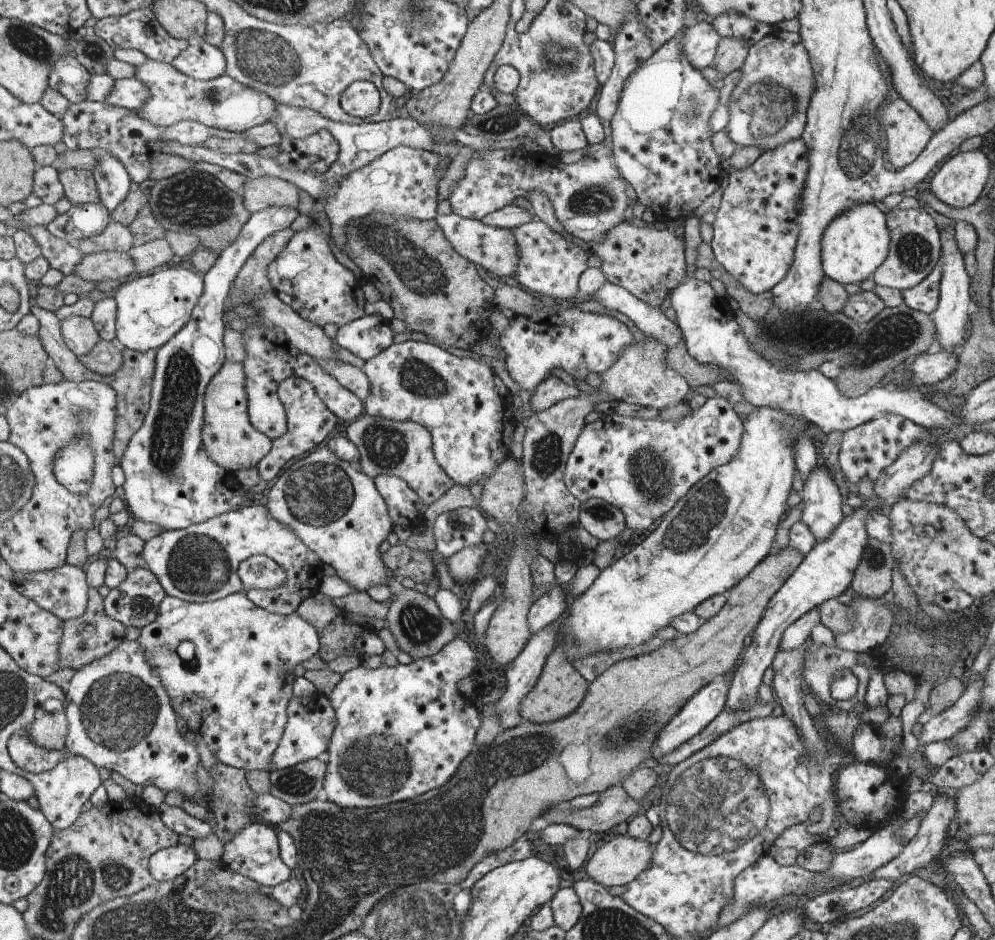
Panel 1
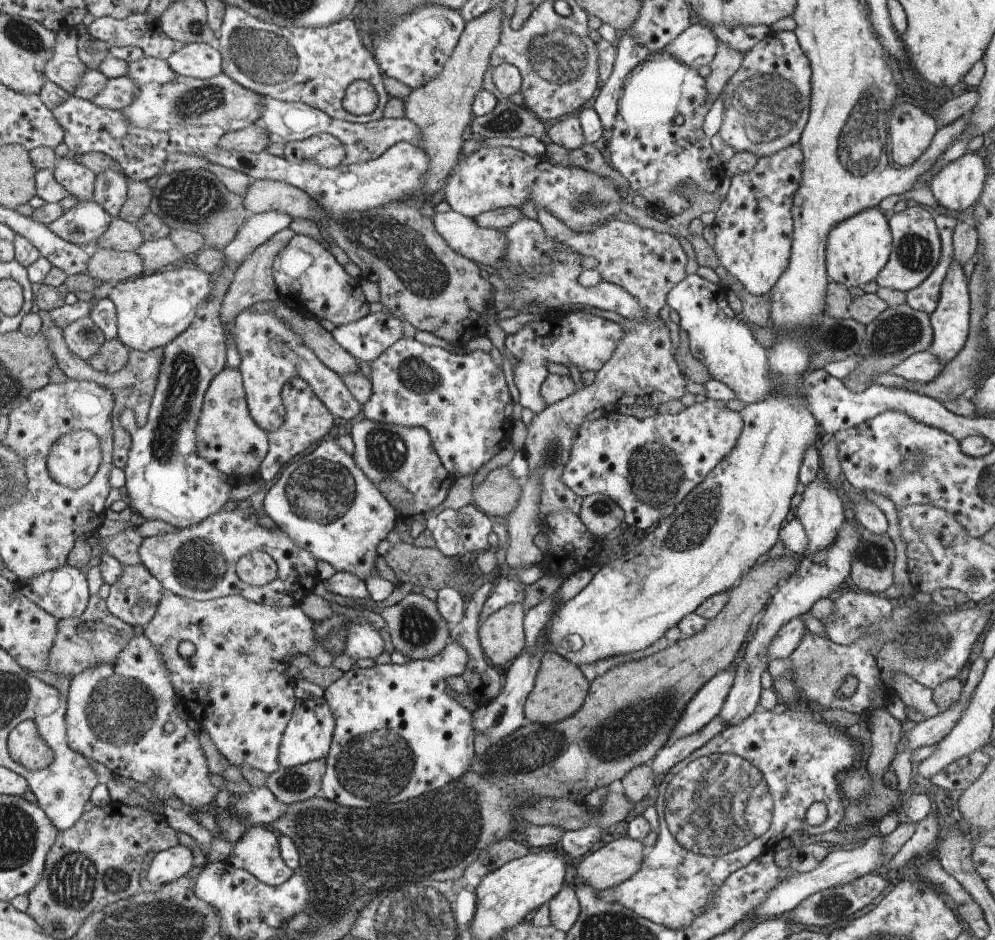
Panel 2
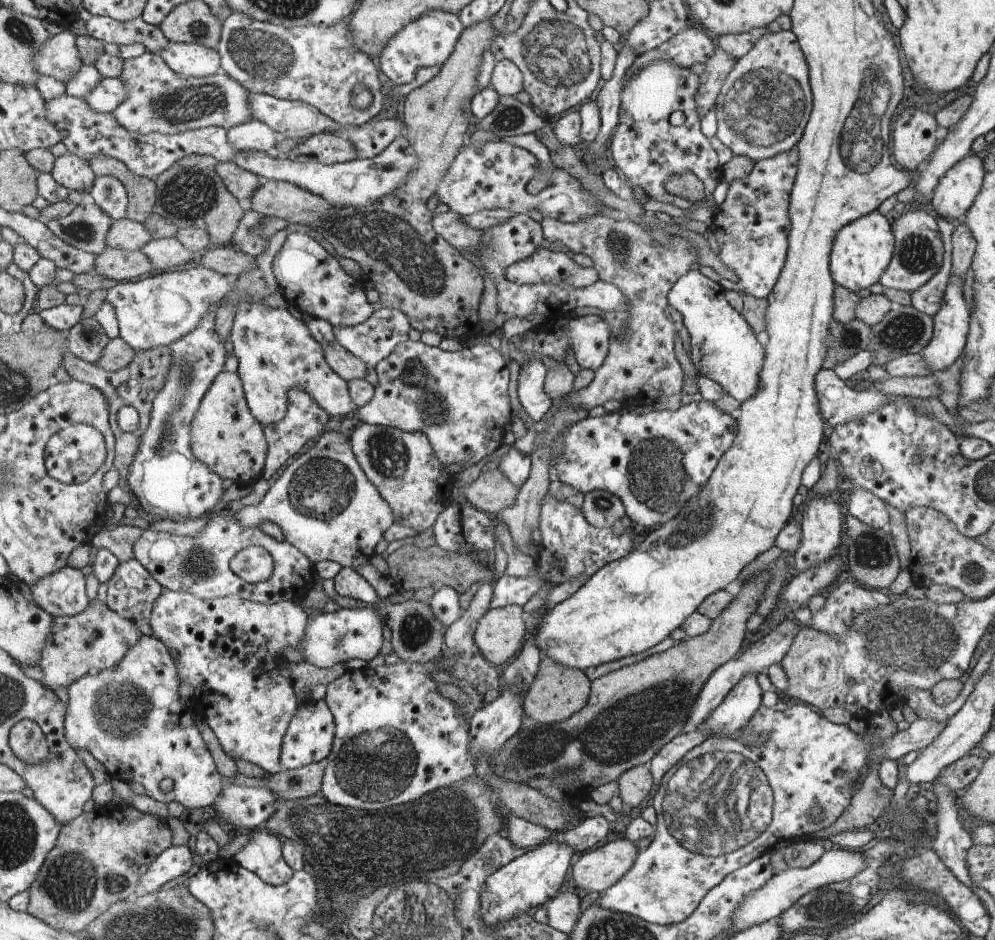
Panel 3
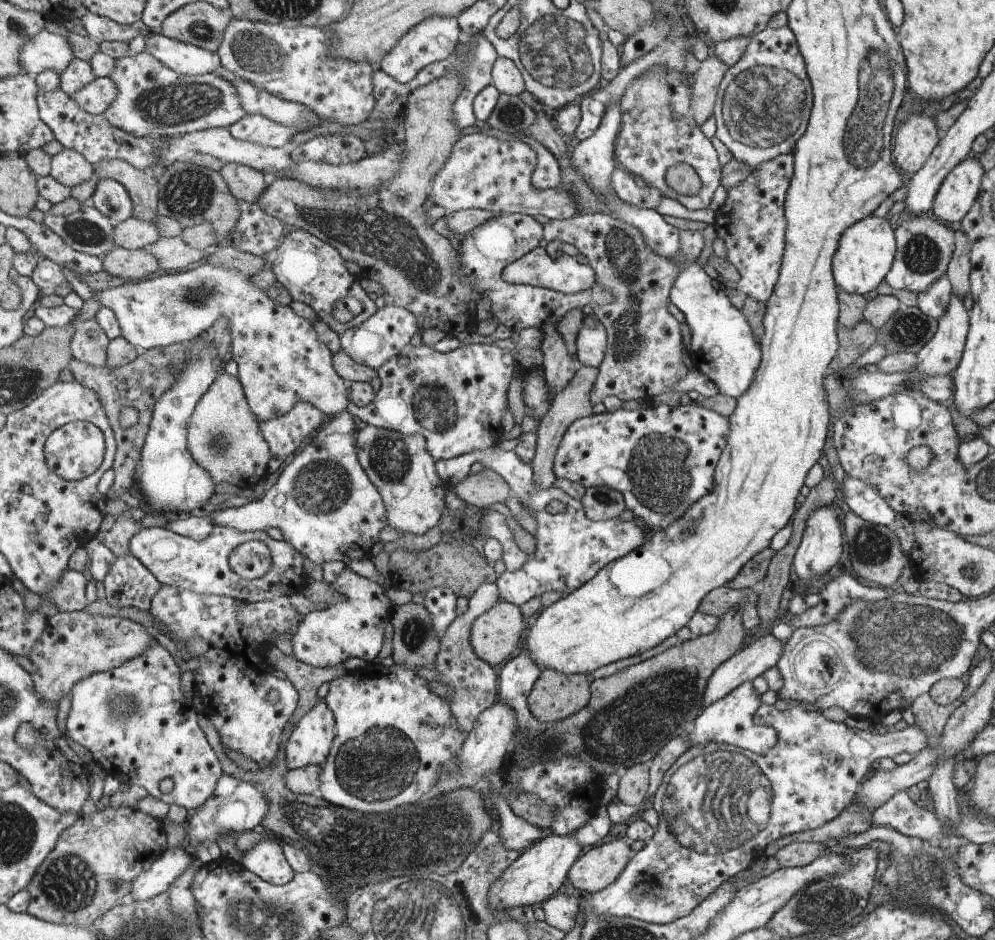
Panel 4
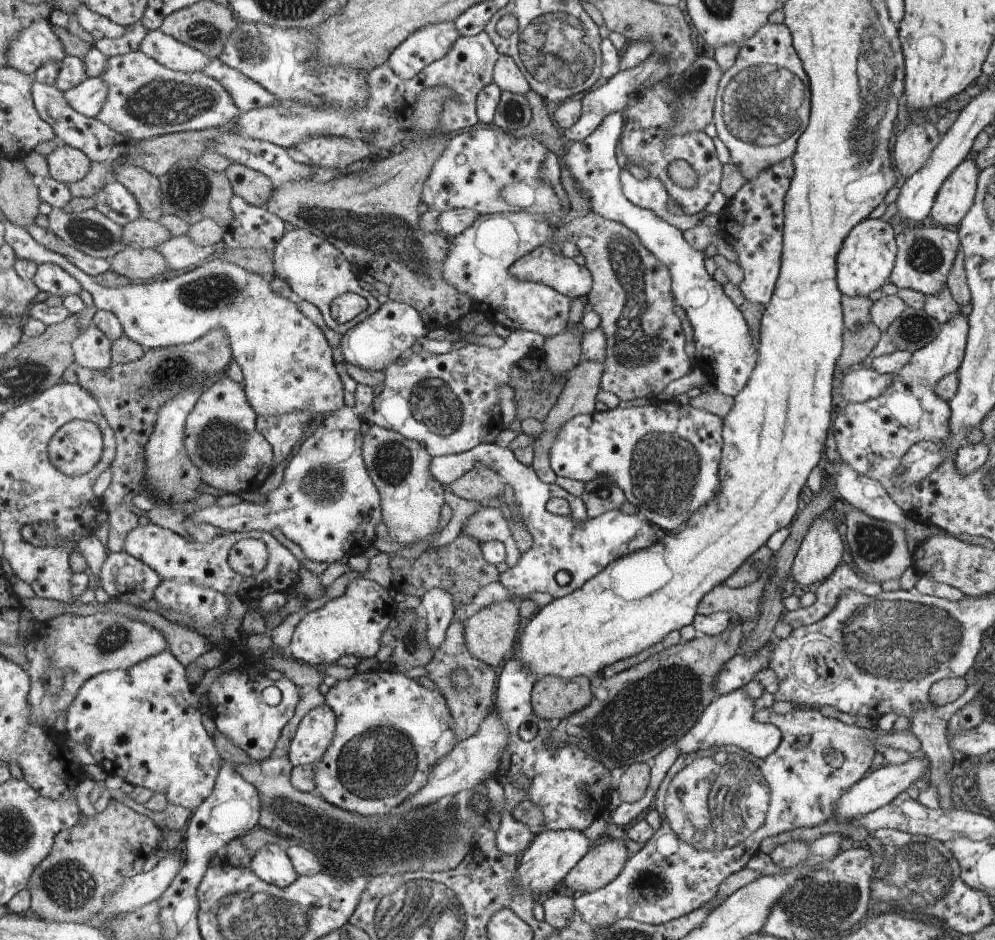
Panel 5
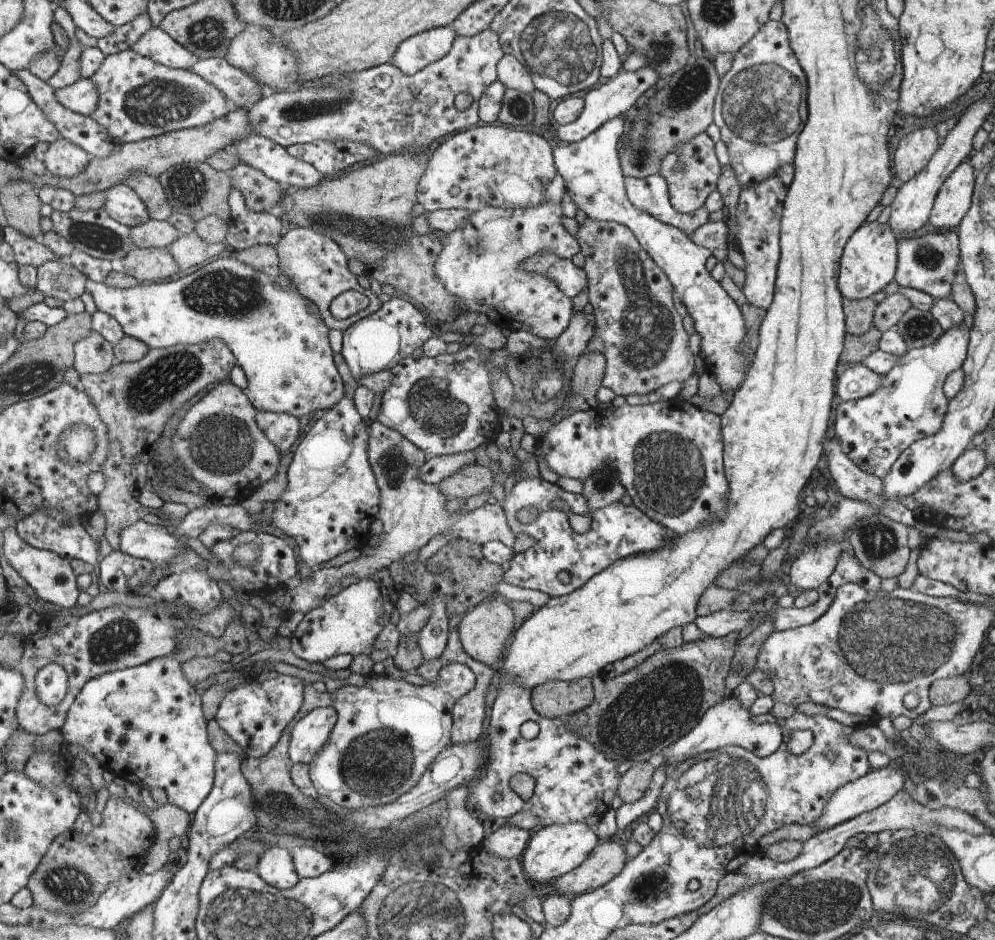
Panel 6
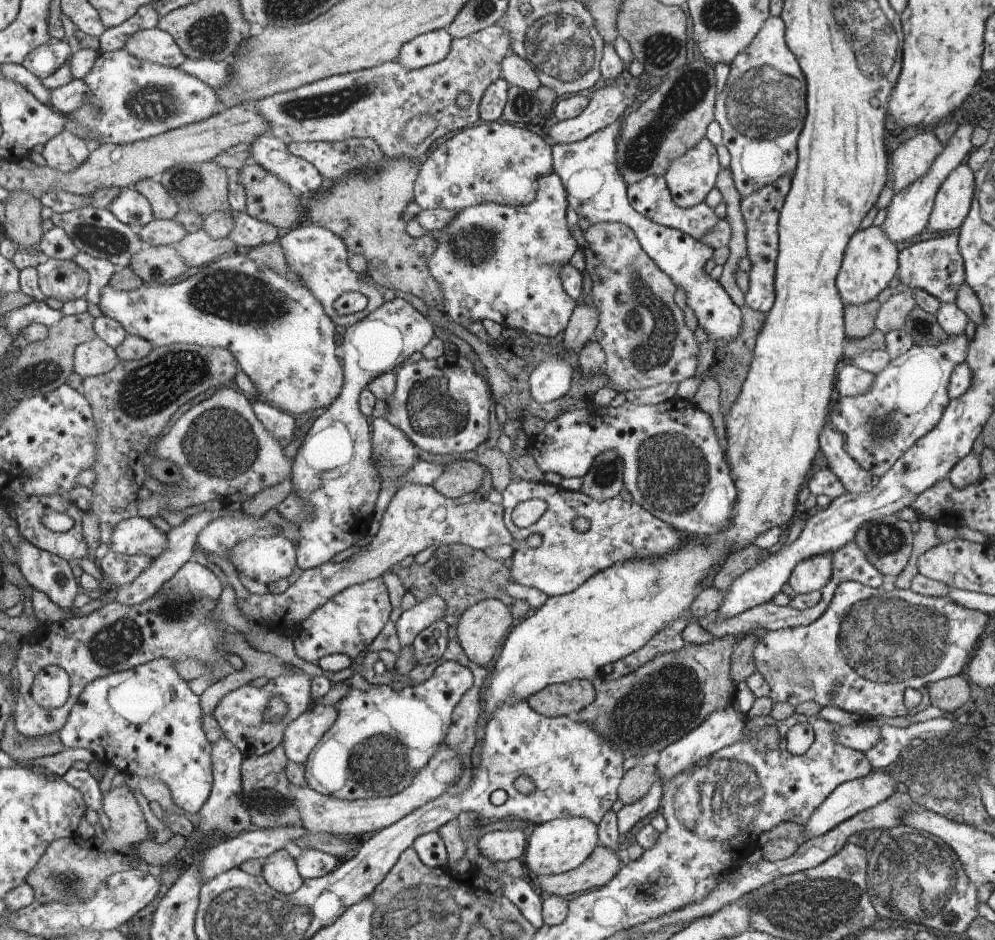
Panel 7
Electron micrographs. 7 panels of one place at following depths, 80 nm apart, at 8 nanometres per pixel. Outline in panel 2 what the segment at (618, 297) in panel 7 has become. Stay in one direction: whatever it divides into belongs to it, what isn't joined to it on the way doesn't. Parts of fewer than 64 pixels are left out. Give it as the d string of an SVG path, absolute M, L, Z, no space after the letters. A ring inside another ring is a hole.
M538 209L537 220L543 223L548 236L557 243L565 244L572 252L582 256L594 256L598 260L598 272L604 282L617 284L627 290L639 301L640 310L644 310L642 323L633 321L634 330L626 330L611 360L596 371L591 386L577 389L575 394L548 405L538 416L534 415L527 426L524 454L527 458L529 474L539 475L539 514L542 524L549 514L572 511L579 514L583 498L571 490L563 481L563 470L571 458L571 448L578 429L586 416L596 408L608 404L636 403L638 398L658 407L663 402L680 400L688 394L688 384L682 366L676 360L676 342L672 342L672 326L664 322L664 306L668 306L671 290L688 276L688 266L692 266L692 254L684 250L676 234L656 232L640 227L633 222L612 219L600 223L589 233L572 230L563 220L556 218L546 209Z

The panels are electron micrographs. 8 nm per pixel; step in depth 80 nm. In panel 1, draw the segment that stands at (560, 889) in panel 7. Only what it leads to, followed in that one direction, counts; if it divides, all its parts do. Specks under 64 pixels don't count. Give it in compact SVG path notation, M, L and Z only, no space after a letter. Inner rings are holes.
M625 833L601 846L586 860L581 874L606 888L626 886L652 866L654 846Z

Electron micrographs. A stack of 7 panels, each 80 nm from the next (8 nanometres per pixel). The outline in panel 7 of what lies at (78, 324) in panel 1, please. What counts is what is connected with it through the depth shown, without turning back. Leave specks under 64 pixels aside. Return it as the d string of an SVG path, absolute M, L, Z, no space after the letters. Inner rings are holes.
M99 337L84 342L76 350L75 372L83 379L104 375L119 365L118 352Z

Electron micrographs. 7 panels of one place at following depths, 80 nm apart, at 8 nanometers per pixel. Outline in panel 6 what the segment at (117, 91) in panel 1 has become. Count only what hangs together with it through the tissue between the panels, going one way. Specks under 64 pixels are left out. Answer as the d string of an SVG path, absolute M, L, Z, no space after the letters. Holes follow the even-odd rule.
M81 78L55 93L62 106L87 117L90 117L98 106L99 89L92 79Z

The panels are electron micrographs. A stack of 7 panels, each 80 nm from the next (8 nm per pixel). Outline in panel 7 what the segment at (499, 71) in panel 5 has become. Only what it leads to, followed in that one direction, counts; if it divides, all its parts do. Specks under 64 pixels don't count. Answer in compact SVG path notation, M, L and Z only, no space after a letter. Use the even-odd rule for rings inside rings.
M518 54L504 58L500 77L506 80L510 87L518 86L524 90L537 91L542 85L542 79L535 68Z

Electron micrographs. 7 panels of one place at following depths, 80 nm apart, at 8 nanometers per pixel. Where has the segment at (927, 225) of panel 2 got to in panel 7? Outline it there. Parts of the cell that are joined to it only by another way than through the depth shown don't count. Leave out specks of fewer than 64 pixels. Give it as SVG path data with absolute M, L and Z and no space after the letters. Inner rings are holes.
M936 236L930 240L920 240L899 252L900 283L912 289L921 289L932 294L944 304L954 304L958 288L964 284L964 262L959 252L958 236Z

